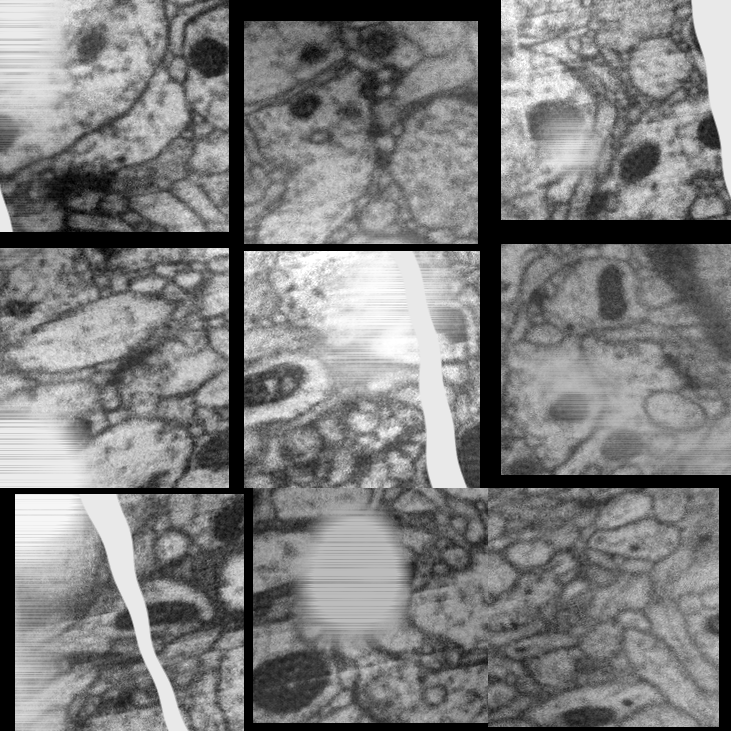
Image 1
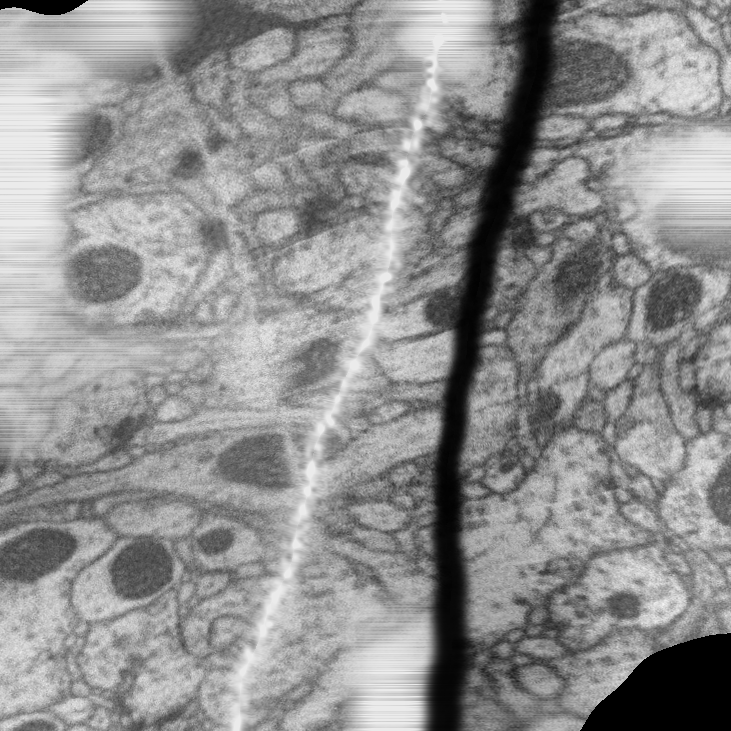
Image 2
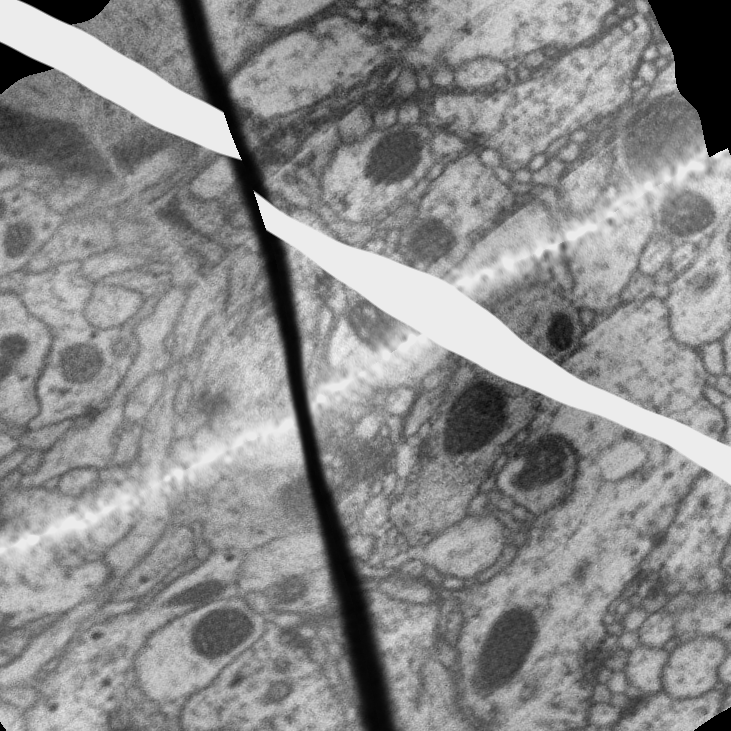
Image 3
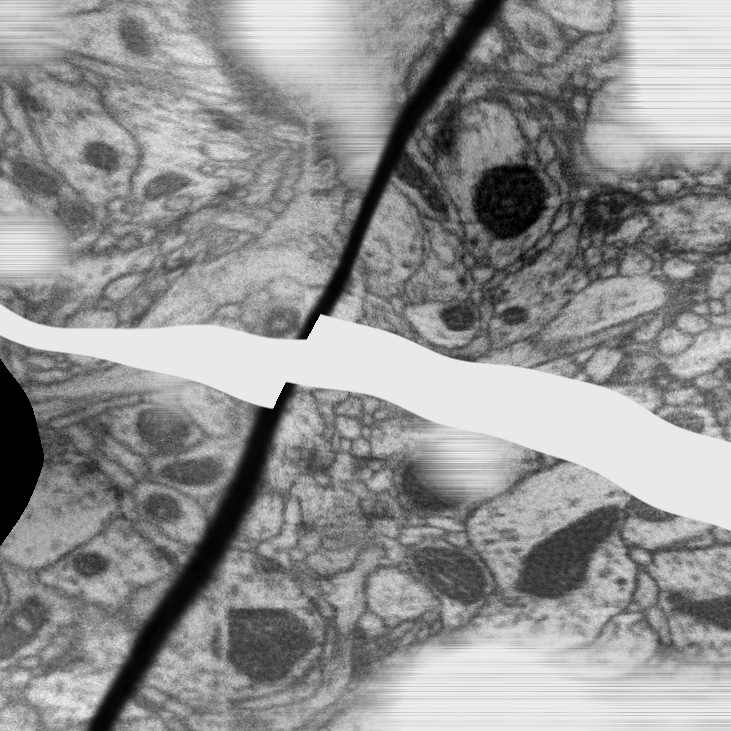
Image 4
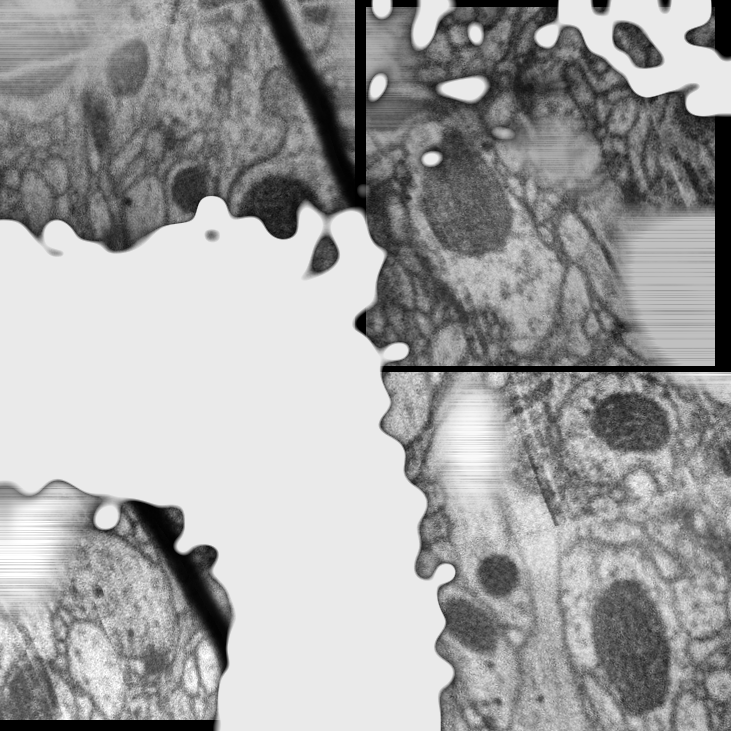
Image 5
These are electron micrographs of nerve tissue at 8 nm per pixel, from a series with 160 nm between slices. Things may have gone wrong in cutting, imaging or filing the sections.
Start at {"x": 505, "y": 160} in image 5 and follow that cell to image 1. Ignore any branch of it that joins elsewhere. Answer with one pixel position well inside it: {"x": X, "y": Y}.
{"x": 392, "y": 633}

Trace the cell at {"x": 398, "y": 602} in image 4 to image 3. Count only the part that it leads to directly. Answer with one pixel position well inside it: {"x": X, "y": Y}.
{"x": 461, "y": 550}

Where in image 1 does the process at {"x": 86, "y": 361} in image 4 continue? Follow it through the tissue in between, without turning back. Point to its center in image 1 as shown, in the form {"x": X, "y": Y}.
{"x": 488, "y": 571}

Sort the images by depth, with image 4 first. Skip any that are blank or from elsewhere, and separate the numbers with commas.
4, 1, 3, 2, 5

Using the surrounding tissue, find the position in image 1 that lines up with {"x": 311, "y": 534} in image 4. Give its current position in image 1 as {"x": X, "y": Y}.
{"x": 596, "y": 20}

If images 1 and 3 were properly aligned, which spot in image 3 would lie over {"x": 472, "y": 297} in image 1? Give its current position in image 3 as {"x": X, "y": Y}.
{"x": 409, "y": 237}

